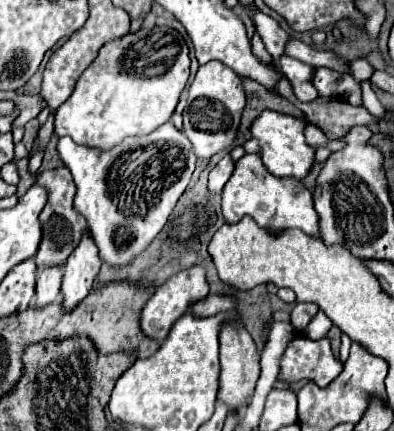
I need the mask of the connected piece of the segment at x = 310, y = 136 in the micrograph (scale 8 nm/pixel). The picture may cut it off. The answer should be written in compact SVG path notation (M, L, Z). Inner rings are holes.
M311 123L306 125L304 135L307 144L314 150L317 150L320 146L323 146L334 152L342 149L345 145L344 142L339 140L329 140L319 128Z

